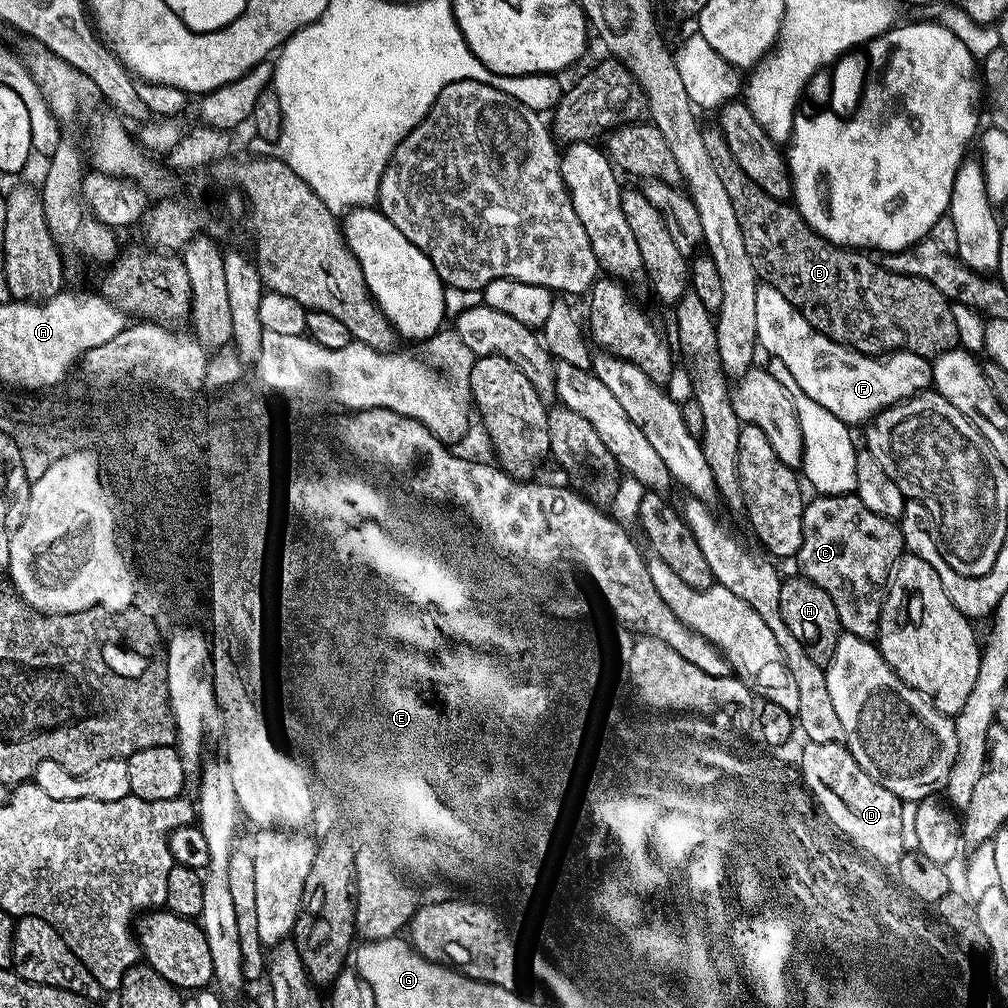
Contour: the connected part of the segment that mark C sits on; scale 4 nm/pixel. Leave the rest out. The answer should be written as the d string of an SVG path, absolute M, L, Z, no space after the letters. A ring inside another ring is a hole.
M816 494L805 503L802 518L802 546L798 553L800 560L799 575L813 580L830 598L834 598L834 606L838 610L841 629L860 639L871 641L880 630L880 610L882 595L872 584L872 576L890 576L902 553L905 551L903 534L891 519L872 513L863 505L857 495L826 496ZM880 528L884 528L884 552L872 552L872 540L880 540Z

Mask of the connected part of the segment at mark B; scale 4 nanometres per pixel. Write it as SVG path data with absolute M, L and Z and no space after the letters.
M705 127L703 133L707 156L710 157L724 189L730 194L731 205L734 206L734 213L741 226L742 239L756 274L763 283L774 286L774 290L781 292L804 315L806 322L810 322L810 326L814 326L834 342L867 356L913 352L925 358L935 358L961 343L960 324L952 313L953 305L937 288L930 286L930 282L917 276L892 272L883 263L876 261L875 264L868 257L871 255L855 248L832 244L825 236L818 235L791 203L770 198L770 194L766 194L766 190L758 186L758 182L744 173L742 166L734 162L734 154L730 154L730 146L726 146L726 138L719 127Z

